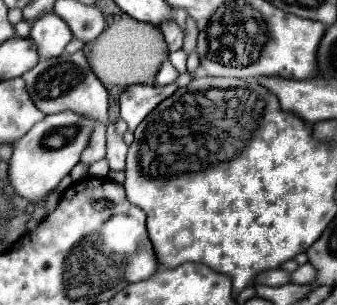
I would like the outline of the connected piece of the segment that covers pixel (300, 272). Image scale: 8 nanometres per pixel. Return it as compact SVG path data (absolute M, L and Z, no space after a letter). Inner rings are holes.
M304 264L304 266L298 266L298 270L290 274L290 282L292 282L292 284L308 284L308 282L314 280L314 276L316 276L314 266Z

